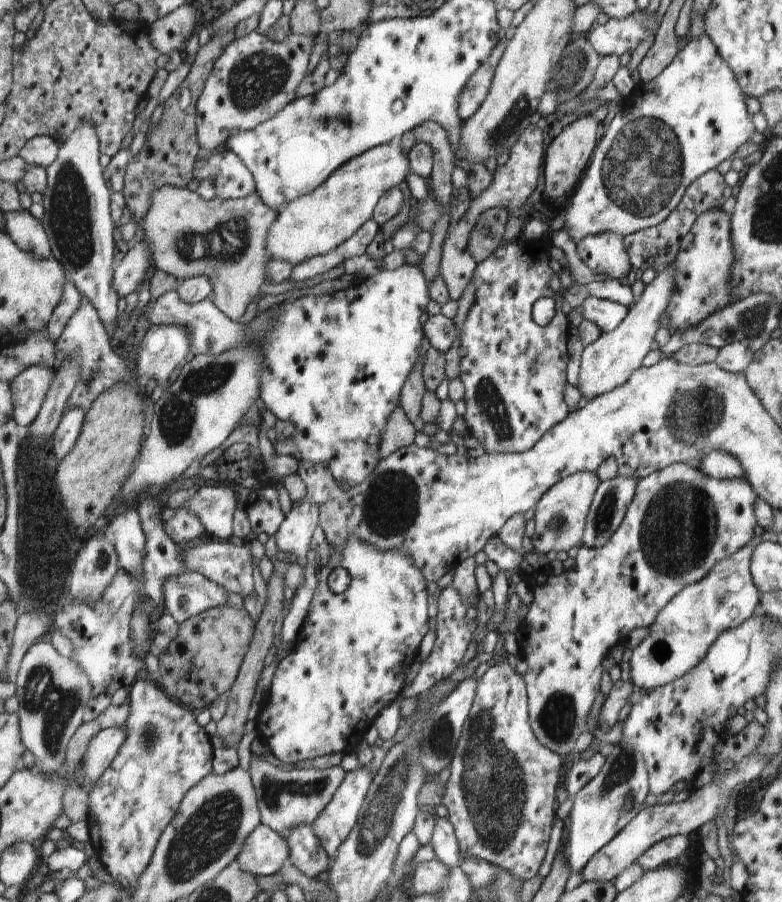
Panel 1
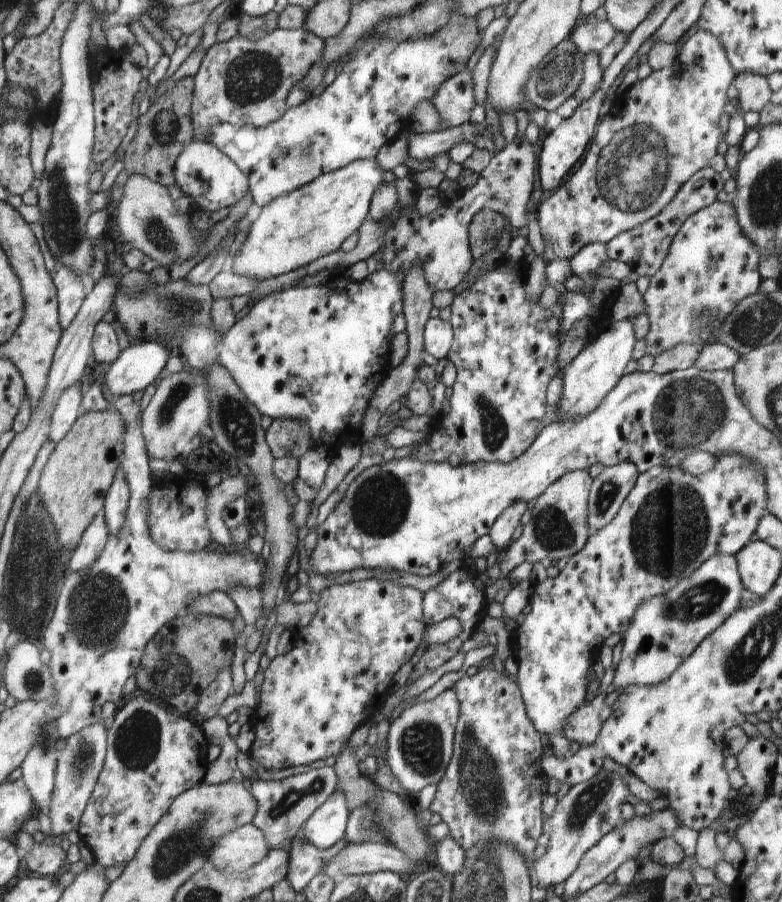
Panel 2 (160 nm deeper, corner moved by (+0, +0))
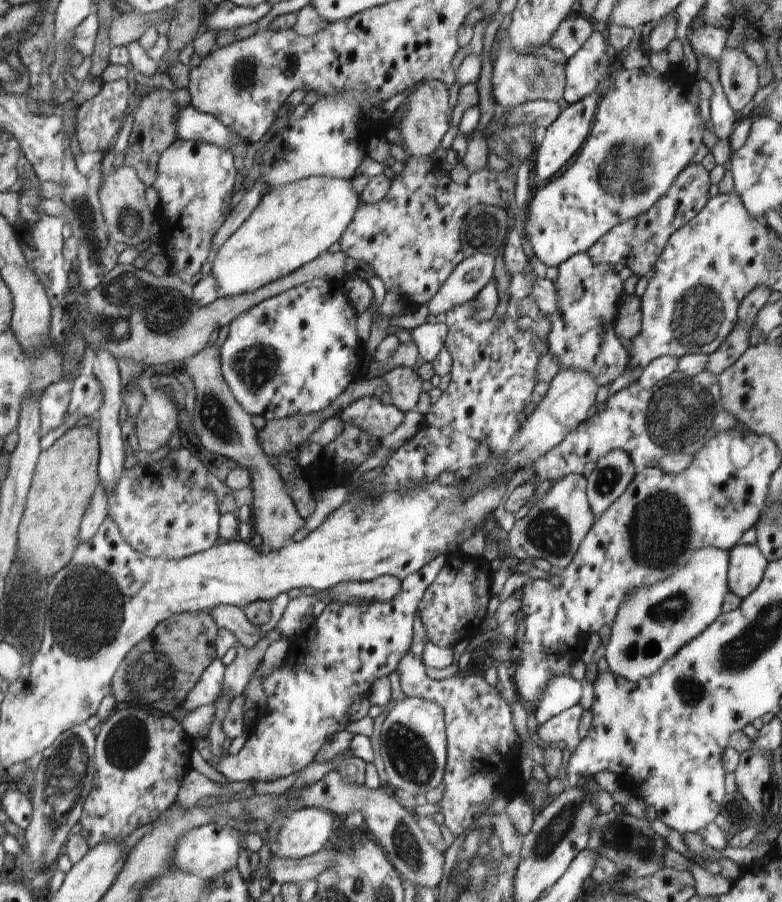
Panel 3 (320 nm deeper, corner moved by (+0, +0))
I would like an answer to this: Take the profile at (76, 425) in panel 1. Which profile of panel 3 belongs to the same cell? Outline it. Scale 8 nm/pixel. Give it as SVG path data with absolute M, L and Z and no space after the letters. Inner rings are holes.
M72 379L50 383L39 396L39 417L41 430L45 435L55 430L63 422L63 414L67 411Z

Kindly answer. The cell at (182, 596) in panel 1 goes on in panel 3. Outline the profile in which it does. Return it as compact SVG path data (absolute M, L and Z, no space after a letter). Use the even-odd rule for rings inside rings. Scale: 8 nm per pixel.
M218 605L210 611L212 618L222 628L228 629L237 642L246 648L259 644L266 636L264 631L251 622L244 610L234 605Z

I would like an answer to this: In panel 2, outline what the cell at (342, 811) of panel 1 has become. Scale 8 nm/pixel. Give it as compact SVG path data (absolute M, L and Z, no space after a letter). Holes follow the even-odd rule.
M334 791L308 818L297 836L320 850L330 849L345 836L350 814L342 791Z

